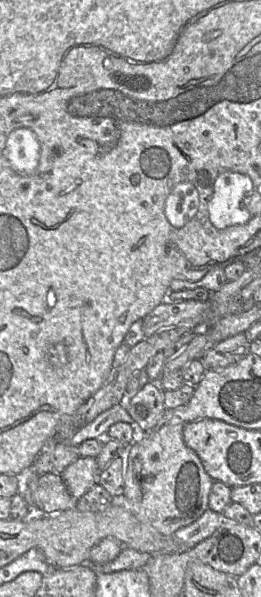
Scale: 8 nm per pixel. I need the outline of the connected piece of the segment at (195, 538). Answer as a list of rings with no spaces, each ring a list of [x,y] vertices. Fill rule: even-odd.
[[[207,509],[196,521],[178,529],[173,535],[177,543],[184,545],[187,549],[192,549],[209,538],[223,521],[222,514]]]

